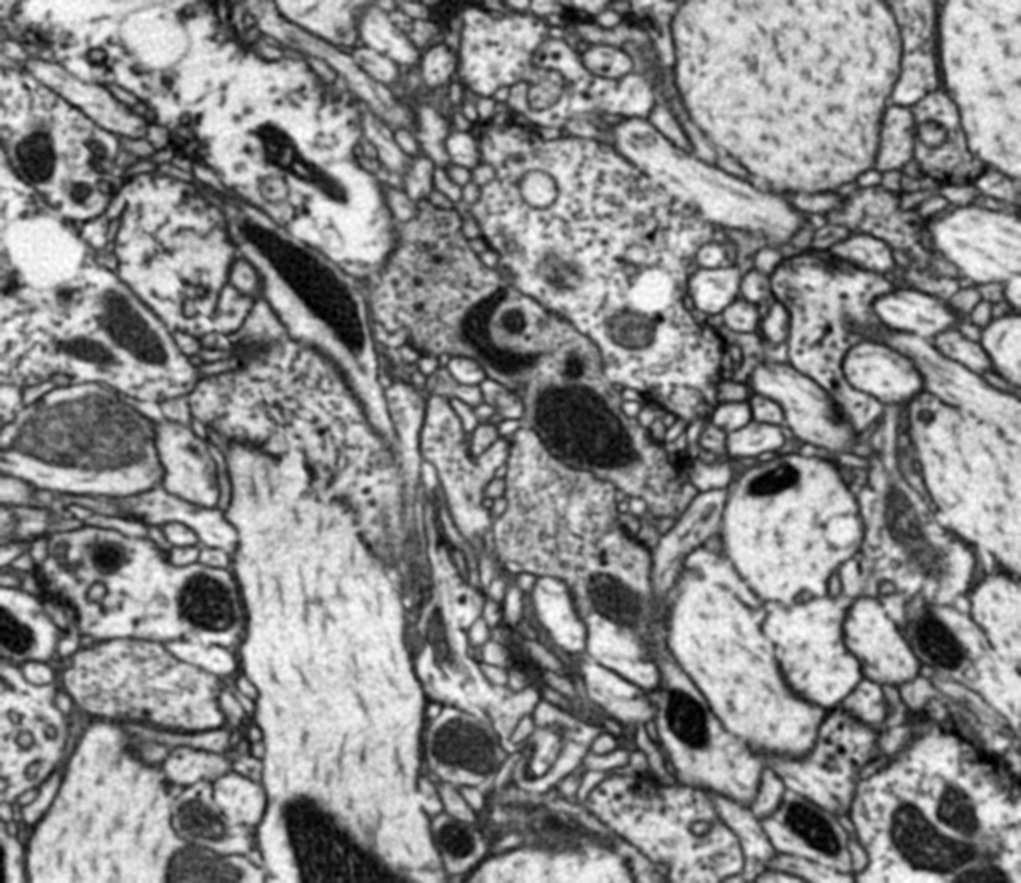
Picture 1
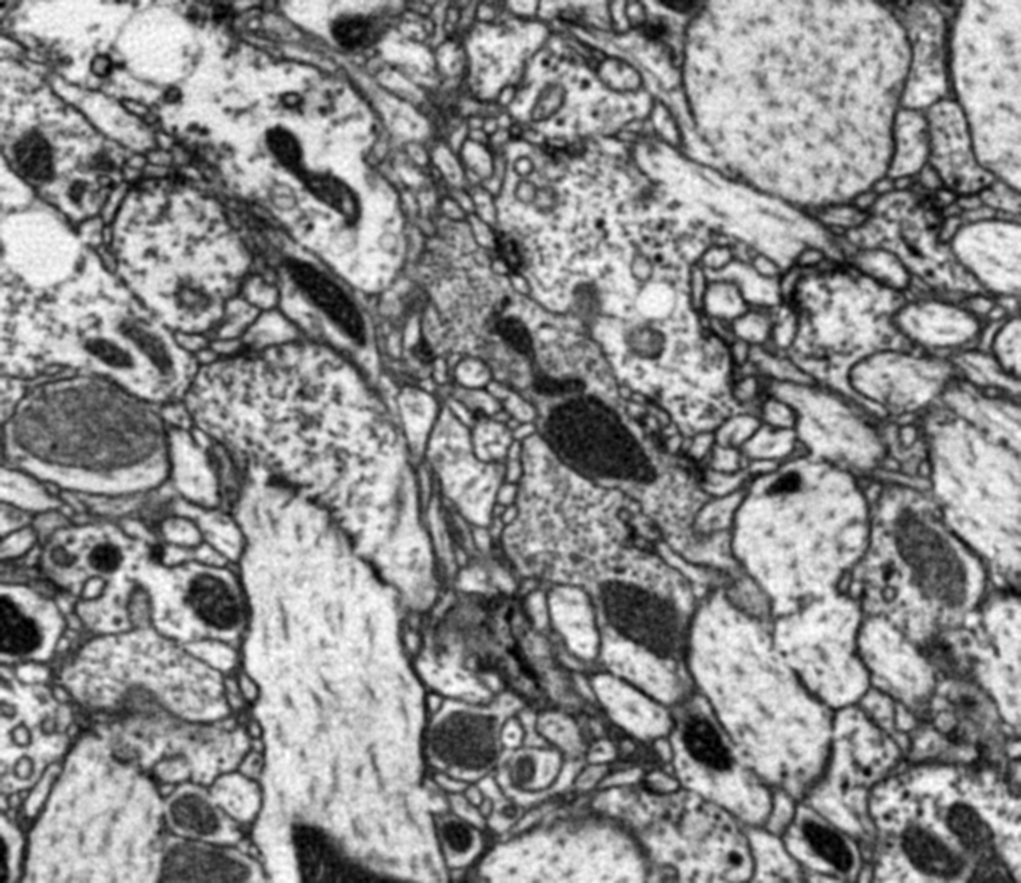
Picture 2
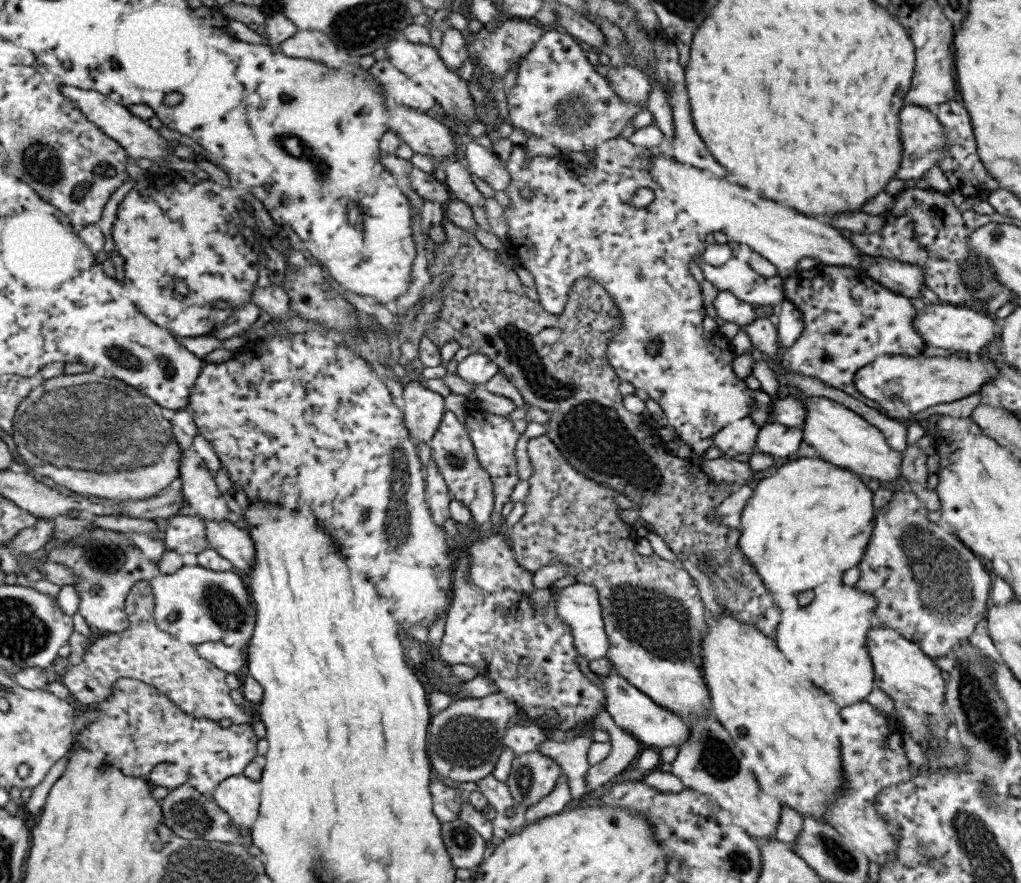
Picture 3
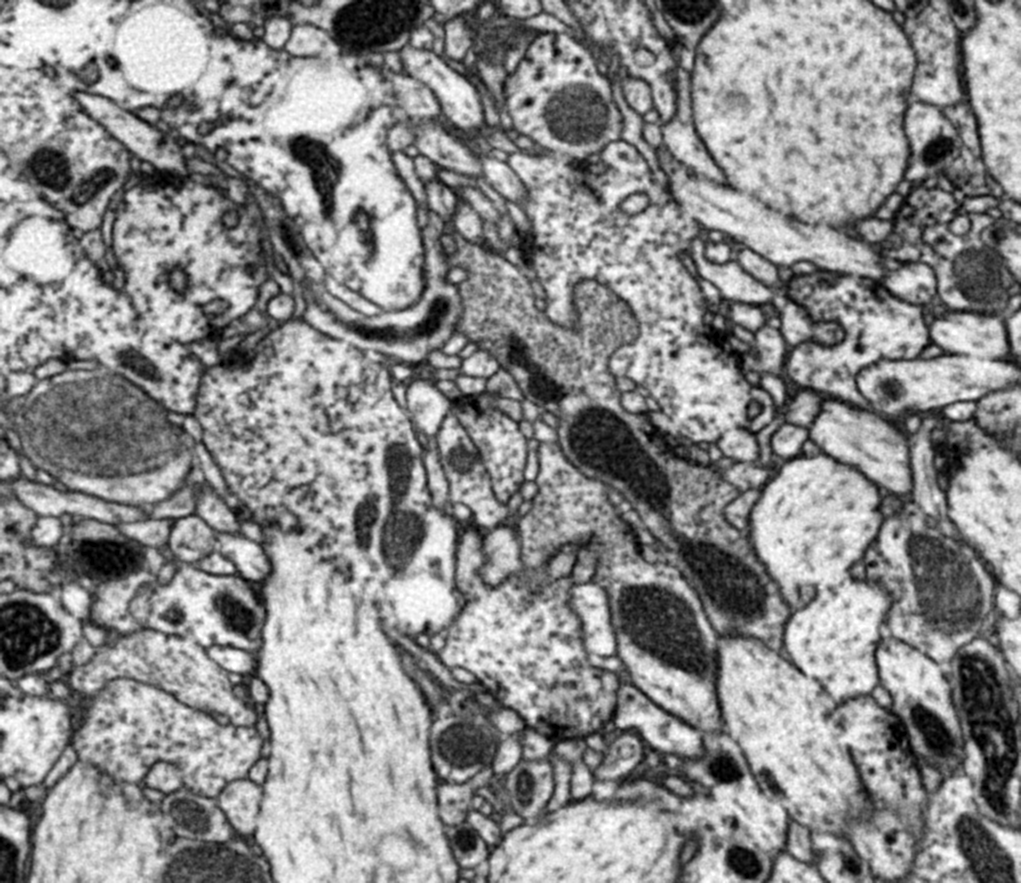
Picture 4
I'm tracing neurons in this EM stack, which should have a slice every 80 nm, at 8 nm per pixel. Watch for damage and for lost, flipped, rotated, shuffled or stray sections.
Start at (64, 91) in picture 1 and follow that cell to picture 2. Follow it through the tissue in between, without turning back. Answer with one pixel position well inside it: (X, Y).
(111, 117)

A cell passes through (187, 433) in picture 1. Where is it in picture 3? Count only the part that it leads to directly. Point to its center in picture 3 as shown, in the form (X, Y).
(200, 489)

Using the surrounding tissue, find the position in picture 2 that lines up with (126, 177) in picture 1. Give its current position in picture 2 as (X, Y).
(130, 183)

